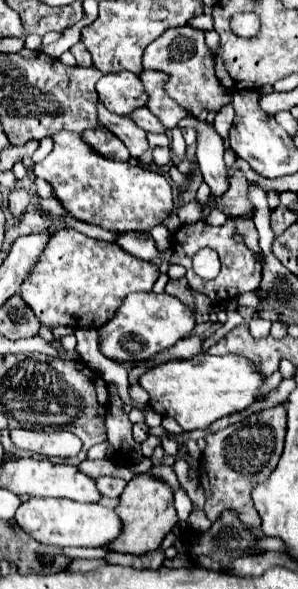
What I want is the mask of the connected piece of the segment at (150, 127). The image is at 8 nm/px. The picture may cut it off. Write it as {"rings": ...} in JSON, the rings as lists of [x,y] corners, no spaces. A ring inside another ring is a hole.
{"rings":[[[138,107],[136,111],[132,111],[130,119],[132,119],[138,127],[142,127],[144,131],[152,131],[152,133],[164,133],[164,131],[166,131],[166,129],[162,127],[162,123],[160,123],[146,107]]]}

